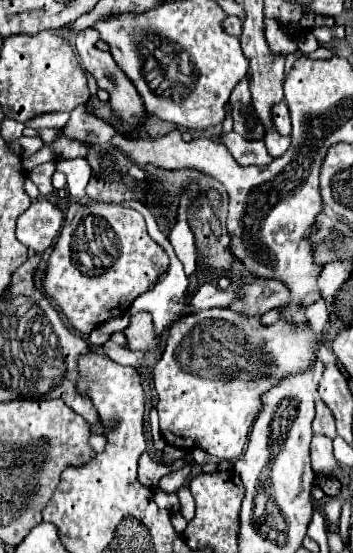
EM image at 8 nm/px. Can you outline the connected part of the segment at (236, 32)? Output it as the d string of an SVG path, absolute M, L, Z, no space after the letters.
M227 16L223 22L221 22L223 30L231 36L241 36L241 22L237 16Z

